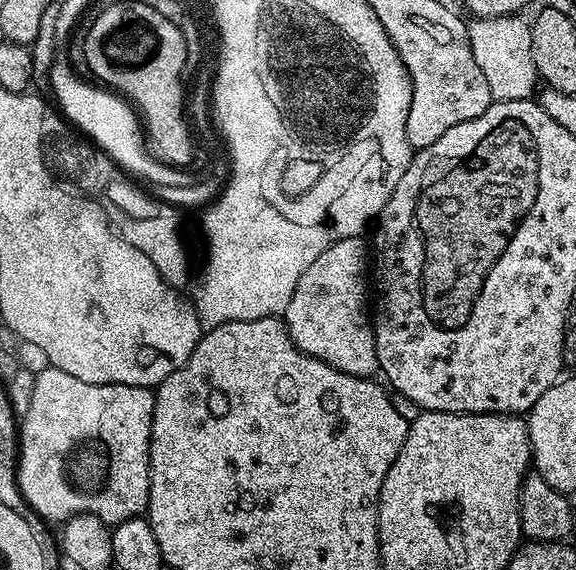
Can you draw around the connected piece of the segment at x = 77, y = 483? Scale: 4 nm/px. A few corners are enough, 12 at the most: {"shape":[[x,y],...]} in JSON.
{"shape":[[48,365],[19,423],[45,521],[143,515],[155,392]]}

